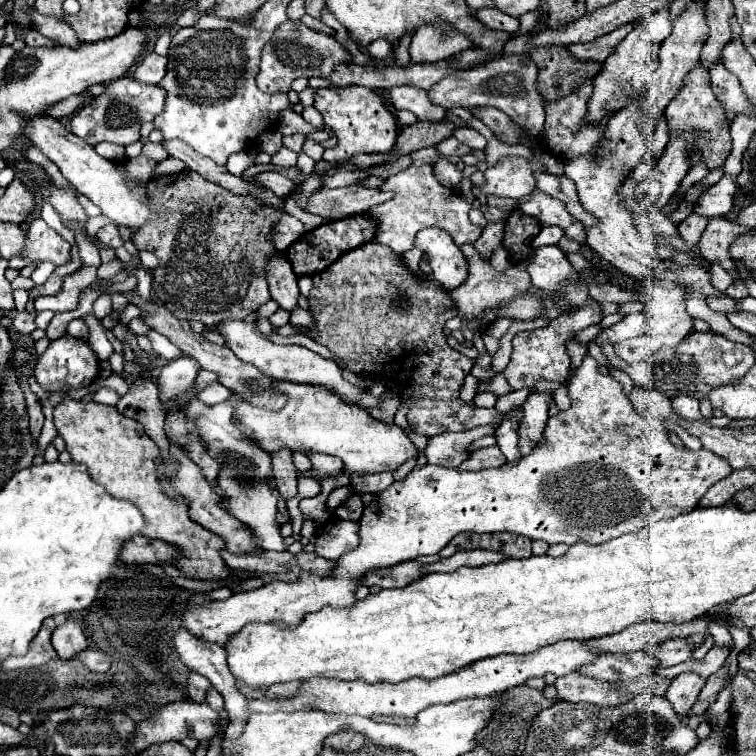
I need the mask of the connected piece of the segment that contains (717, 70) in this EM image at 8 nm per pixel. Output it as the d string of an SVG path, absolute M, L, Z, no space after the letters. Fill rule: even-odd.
M721 62L715 64L711 72L711 82L713 82L713 90L715 96L719 98L719 102L723 102L727 112L745 112L745 110L753 110L753 106L747 102L747 96L743 94L739 80L725 70L725 66Z

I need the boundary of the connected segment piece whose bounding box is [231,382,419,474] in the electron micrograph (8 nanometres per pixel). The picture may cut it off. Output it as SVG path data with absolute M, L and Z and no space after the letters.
M277 382L275 388L289 394L289 402L281 412L259 410L237 394L233 394L231 398L231 402L235 404L235 422L239 426L251 428L259 440L259 446L267 452L289 446L293 452L331 454L343 460L349 474L393 472L403 462L419 458L419 448L411 442L401 426L375 420L367 410L343 402L333 392L327 392L321 386Z

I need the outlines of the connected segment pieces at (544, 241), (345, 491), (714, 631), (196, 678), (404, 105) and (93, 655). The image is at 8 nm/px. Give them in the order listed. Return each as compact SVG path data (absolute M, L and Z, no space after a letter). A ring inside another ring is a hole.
M545 226L541 228L539 236L535 238L533 246L535 248L541 248L541 246L555 246L563 236L563 230L559 230L559 226Z
M343 486L343 488L337 488L329 494L329 500L327 500L327 508L337 508L339 504L343 504L349 496L353 494L353 488L351 486Z
M713 622L707 632L713 636L713 642L715 642L715 644L721 644L721 646L723 646L723 644L733 644L731 634L729 634L729 630L727 630L723 624Z
M189 672L187 692L189 692L189 698L191 698L191 700L195 700L195 702L205 700L207 688L209 688L209 680L207 680L207 678L203 678L203 676L197 674L197 672Z
M393 88L391 90L393 106L397 110L411 110L419 120L443 120L445 110L429 102L427 92L419 88Z
M83 650L77 654L77 658L93 672L107 672L111 666L111 656L101 650Z

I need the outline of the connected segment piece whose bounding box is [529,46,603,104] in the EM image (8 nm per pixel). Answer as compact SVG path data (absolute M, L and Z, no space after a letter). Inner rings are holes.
M535 46L529 50L531 60L539 68L539 78L537 78L537 90L543 98L545 104L551 104L556 100L568 95L577 89L587 78L593 78L601 70L601 62L591 62L591 60L577 60L567 46Z

